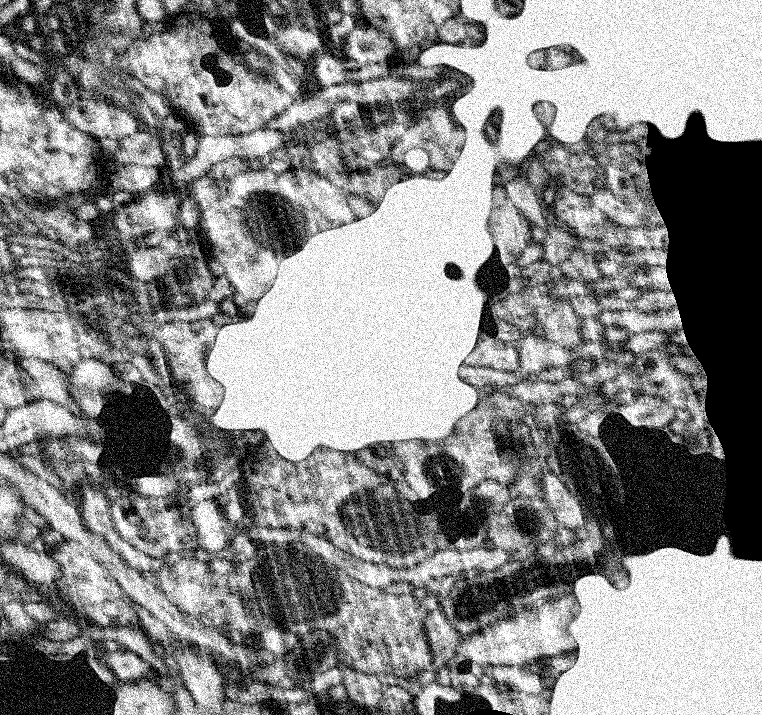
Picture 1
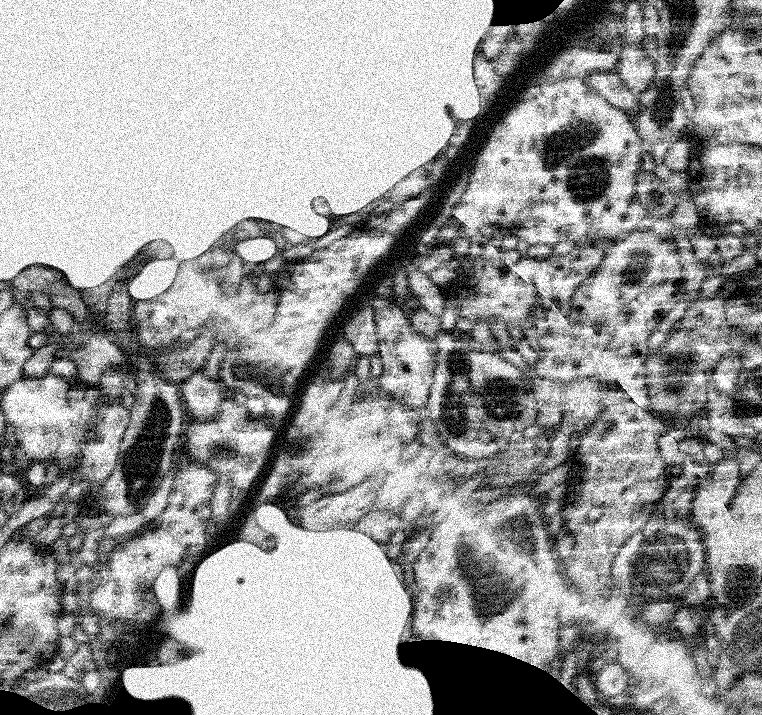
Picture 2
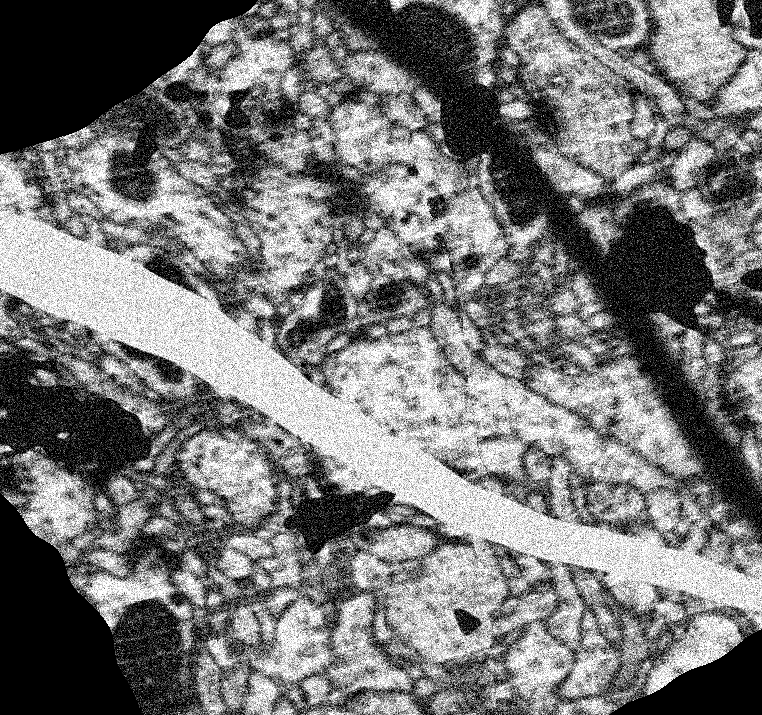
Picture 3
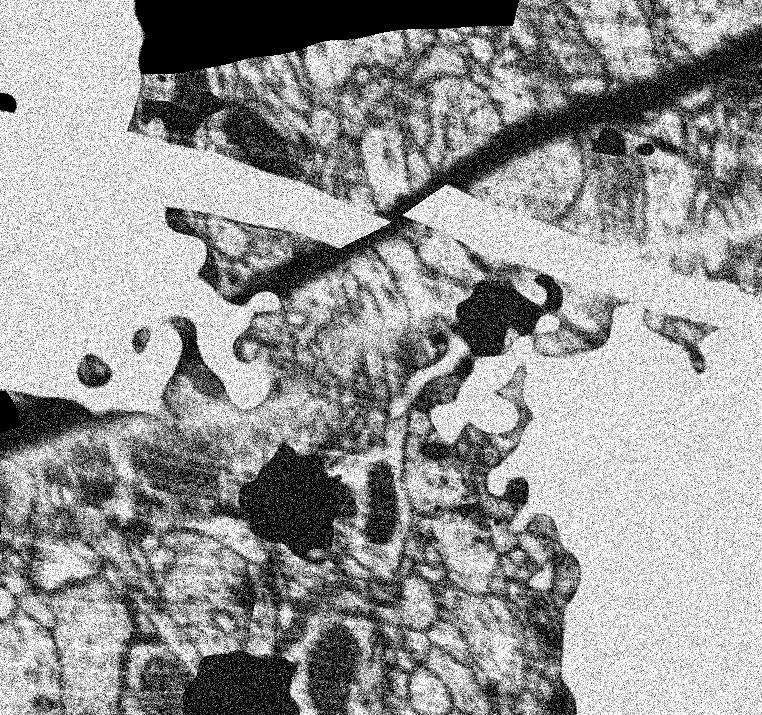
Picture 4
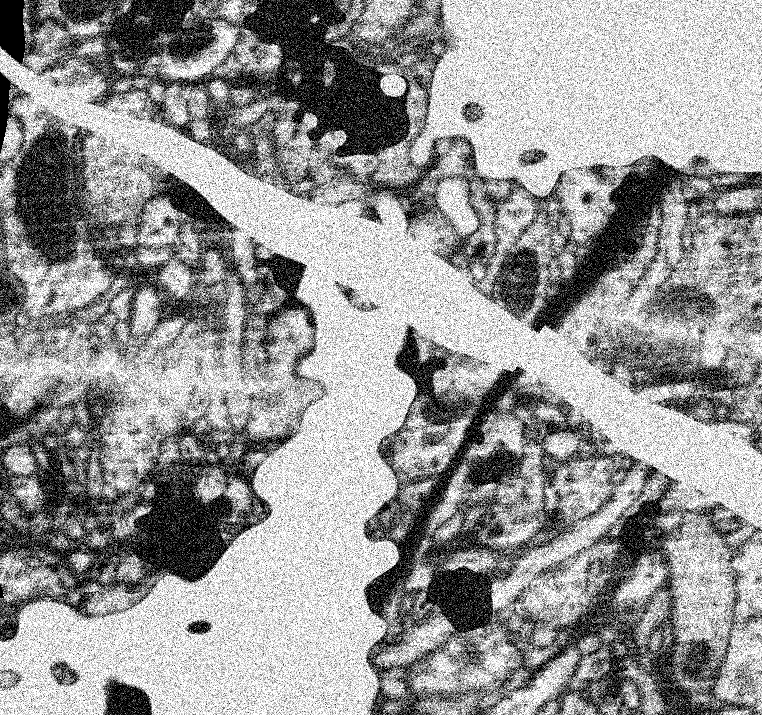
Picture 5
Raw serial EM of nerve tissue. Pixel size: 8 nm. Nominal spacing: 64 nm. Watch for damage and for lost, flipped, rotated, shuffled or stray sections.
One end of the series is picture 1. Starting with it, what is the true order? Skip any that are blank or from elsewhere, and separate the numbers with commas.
1, 5, 4, 3, 2

